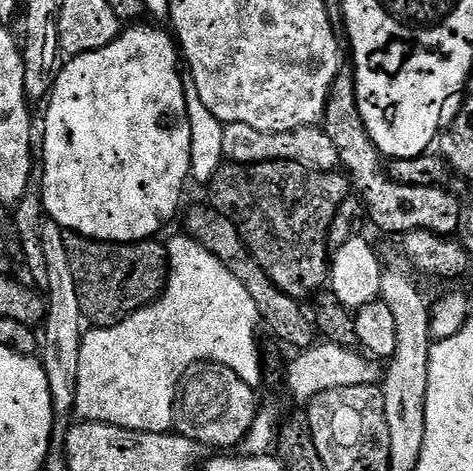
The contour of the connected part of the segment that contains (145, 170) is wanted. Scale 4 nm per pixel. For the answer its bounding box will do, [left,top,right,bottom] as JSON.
[41,25,191,243]

